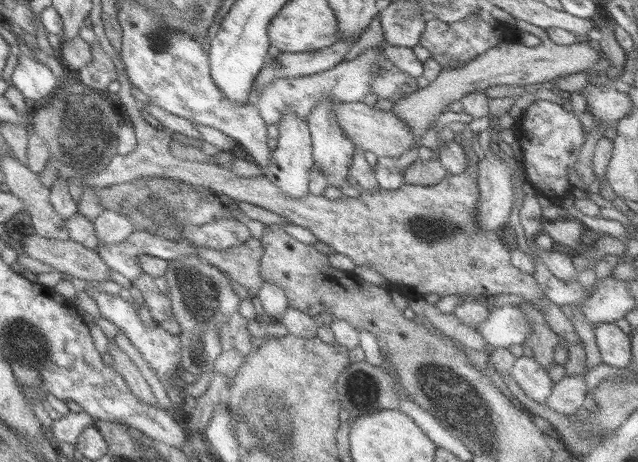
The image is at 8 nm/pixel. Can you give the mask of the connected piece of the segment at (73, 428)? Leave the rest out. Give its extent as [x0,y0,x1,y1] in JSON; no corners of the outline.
[46,410,94,445]

